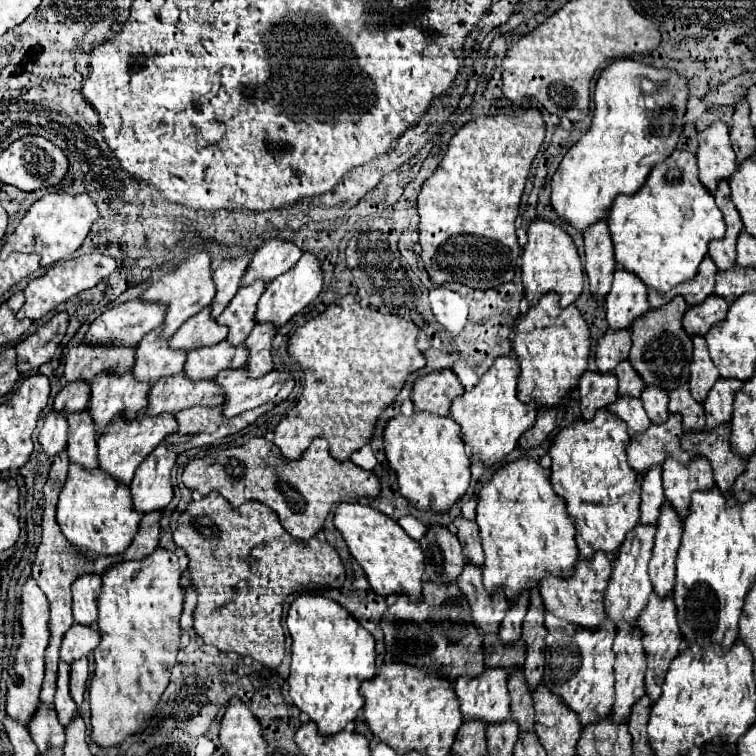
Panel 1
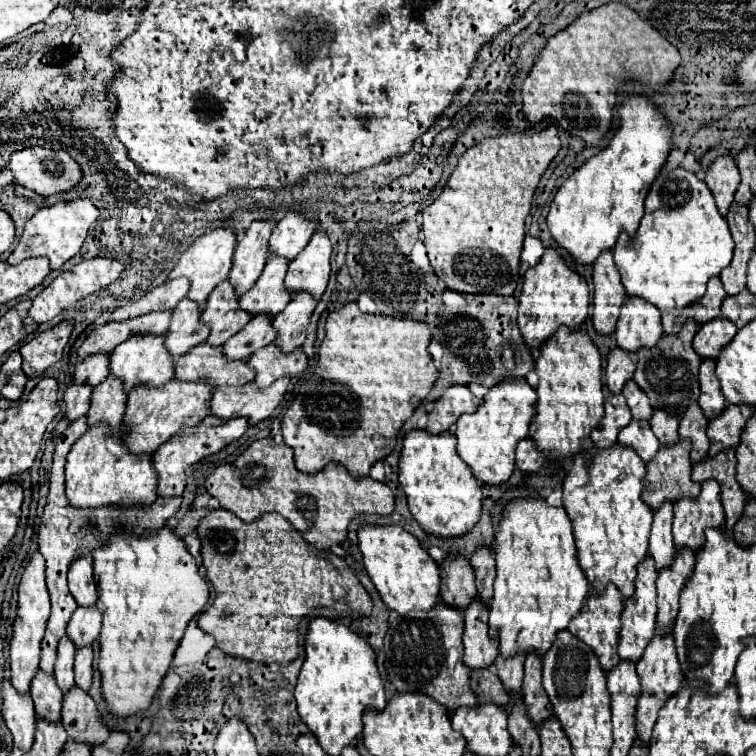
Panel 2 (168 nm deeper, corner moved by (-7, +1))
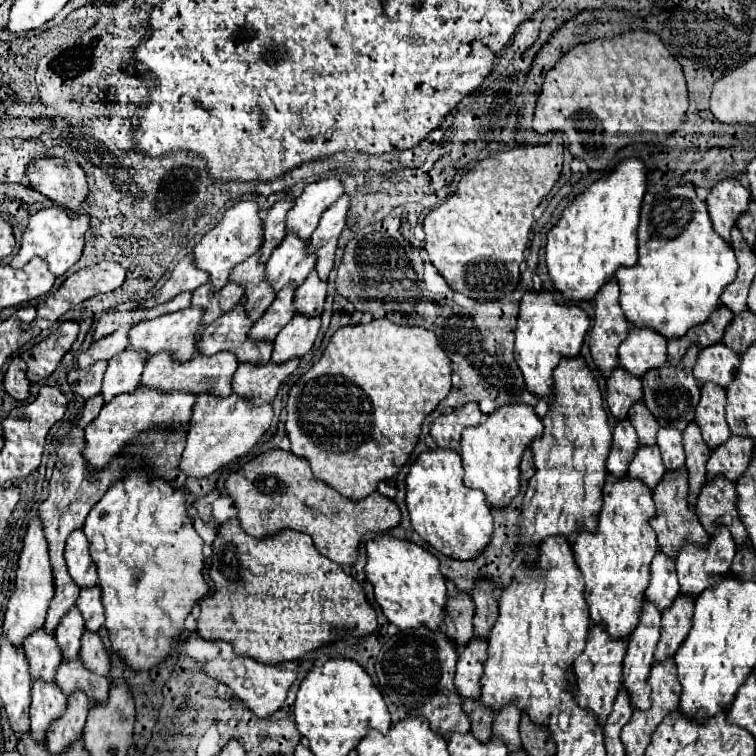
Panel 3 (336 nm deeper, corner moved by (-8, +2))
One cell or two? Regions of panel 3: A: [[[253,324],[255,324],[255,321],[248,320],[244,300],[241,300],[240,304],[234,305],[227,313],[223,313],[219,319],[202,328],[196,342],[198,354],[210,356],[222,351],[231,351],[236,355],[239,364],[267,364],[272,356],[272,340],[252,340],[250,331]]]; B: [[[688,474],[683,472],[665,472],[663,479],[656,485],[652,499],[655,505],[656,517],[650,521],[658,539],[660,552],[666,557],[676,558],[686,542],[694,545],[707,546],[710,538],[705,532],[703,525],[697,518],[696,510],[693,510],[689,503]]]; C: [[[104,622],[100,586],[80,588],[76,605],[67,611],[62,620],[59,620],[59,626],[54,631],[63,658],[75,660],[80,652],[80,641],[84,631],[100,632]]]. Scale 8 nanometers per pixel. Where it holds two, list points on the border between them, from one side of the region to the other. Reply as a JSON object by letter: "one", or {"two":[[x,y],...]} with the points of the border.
{"A":"one","B":"one","C":{"two":[[76,605],[82,615],[83,626],[86,629]]}}

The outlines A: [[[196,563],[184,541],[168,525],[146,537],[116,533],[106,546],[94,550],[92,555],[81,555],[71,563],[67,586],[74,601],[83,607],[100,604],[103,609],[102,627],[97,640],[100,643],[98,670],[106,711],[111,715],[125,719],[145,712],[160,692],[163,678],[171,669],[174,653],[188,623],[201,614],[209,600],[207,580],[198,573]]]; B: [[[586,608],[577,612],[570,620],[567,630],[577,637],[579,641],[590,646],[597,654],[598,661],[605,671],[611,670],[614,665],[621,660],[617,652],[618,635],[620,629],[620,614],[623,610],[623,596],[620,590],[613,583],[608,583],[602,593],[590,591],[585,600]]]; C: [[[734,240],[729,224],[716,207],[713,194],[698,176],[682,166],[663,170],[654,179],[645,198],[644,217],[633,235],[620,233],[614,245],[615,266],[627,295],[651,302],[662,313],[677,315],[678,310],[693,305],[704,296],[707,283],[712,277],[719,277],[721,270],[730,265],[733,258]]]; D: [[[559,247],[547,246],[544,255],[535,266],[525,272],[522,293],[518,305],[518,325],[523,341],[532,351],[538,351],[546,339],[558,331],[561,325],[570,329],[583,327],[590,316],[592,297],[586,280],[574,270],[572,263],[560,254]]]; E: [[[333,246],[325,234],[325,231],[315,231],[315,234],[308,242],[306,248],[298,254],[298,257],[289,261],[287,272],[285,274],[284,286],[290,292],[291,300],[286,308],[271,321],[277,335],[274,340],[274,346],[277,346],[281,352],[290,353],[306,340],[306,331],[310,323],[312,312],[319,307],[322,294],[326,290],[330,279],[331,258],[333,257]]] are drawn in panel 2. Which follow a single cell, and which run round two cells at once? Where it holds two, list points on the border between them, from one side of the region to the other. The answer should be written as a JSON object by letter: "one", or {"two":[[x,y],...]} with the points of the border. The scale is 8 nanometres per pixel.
{"A":{"two":[[92,555],[92,567],[100,603]]},"B":"one","C":"one","D":"one","E":{"two":[[292,294],[304,290],[318,303]]}}

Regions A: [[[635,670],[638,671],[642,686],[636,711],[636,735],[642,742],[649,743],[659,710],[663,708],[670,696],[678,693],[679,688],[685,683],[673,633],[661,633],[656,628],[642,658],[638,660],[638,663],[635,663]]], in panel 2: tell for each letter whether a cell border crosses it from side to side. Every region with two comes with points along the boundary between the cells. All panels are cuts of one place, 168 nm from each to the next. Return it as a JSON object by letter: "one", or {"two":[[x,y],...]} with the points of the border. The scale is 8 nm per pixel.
{"A":"one"}

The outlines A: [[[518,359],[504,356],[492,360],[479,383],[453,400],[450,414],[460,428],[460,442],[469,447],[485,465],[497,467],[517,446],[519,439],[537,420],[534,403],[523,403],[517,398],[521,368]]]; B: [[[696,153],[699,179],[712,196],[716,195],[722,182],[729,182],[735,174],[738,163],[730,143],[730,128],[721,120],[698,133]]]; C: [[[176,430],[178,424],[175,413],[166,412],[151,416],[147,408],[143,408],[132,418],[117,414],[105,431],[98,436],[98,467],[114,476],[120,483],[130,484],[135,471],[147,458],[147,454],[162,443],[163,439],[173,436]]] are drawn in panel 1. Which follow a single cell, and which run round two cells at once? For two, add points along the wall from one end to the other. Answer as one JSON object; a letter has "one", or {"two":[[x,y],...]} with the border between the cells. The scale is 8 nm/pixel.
{"A":"one","B":"one","C":"one"}

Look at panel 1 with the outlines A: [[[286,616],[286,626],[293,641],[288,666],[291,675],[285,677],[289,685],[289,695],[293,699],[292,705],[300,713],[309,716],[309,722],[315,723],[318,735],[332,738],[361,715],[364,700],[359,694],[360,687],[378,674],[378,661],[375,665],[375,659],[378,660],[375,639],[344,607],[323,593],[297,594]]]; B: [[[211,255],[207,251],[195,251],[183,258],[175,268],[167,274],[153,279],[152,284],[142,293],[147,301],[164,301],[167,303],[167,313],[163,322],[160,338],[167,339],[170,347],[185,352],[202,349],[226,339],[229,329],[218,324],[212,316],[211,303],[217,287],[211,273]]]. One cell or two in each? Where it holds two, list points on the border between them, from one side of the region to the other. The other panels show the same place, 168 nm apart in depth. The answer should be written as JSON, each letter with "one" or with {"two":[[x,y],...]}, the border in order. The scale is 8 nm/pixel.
{"A":"one","B":{"two":[[209,306],[204,306],[193,314],[168,340]]}}

